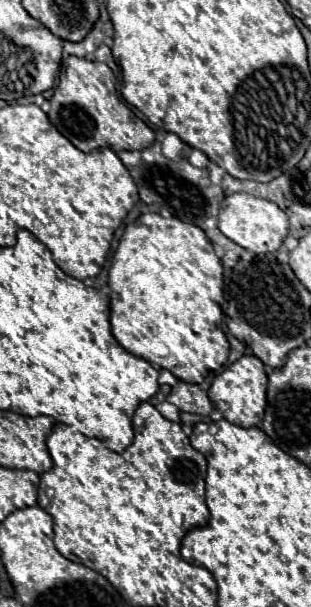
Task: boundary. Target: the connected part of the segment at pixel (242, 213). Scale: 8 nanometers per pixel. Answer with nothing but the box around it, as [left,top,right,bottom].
[219,192,289,254]

